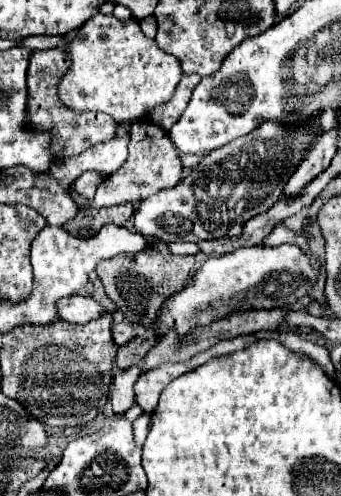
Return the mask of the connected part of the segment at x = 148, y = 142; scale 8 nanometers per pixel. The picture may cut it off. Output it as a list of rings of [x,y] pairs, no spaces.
[[[139,121],[139,123],[133,123],[133,127],[131,127],[129,157],[127,157],[125,165],[121,165],[117,173],[113,173],[111,177],[105,179],[105,183],[101,183],[95,199],[89,201],[73,191],[69,191],[69,193],[71,193],[73,201],[79,205],[79,209],[101,209],[101,207],[113,207],[113,205],[125,205],[125,203],[137,205],[143,199],[147,199],[149,195],[177,185],[181,179],[183,179],[183,163],[181,163],[181,157],[177,155],[173,141],[169,139],[167,131],[161,131],[161,127],[157,127],[155,123]]]

